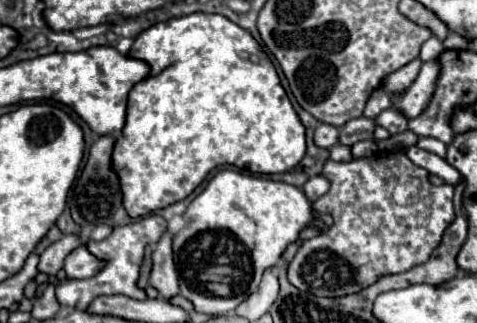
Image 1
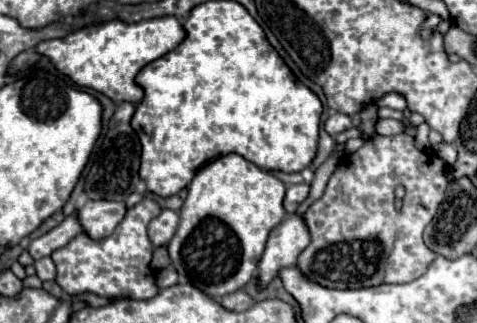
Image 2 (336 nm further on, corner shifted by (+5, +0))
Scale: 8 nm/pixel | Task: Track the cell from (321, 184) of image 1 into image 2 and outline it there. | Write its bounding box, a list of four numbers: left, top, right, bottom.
[283,183,309,215]

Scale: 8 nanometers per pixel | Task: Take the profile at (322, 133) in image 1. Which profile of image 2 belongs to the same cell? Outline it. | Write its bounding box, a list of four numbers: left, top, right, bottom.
[325,113,353,137]

